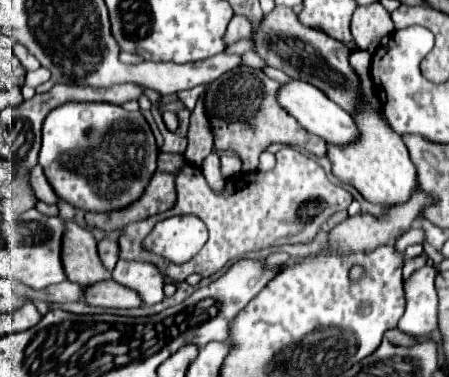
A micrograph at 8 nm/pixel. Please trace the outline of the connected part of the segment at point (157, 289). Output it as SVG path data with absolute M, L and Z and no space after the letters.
M118 260L116 268L112 270L112 278L136 290L146 306L164 300L164 274L150 262Z

